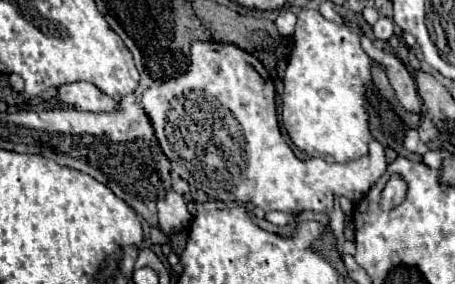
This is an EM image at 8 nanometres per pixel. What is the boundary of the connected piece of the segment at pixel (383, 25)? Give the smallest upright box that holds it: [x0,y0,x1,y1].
[373,16,393,42]

